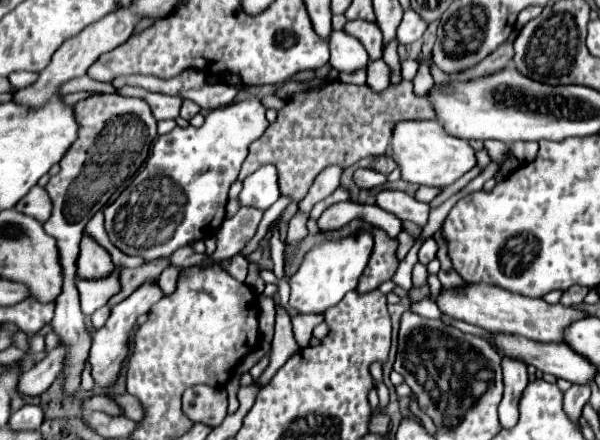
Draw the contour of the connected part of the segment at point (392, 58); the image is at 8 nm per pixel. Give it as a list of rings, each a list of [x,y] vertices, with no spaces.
[[[396,39],[384,49],[384,63],[390,67],[390,83],[396,83],[396,81],[402,81],[402,75],[400,75],[400,59],[398,59],[398,53],[396,53]]]

